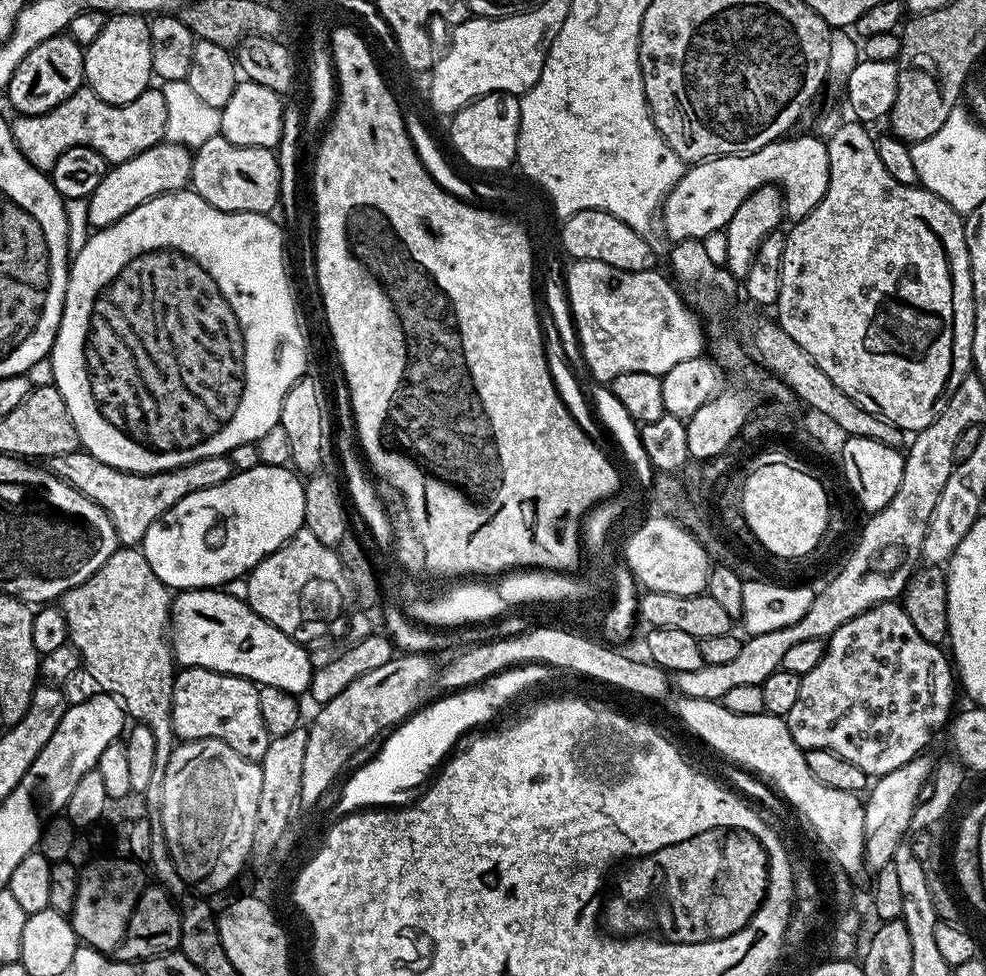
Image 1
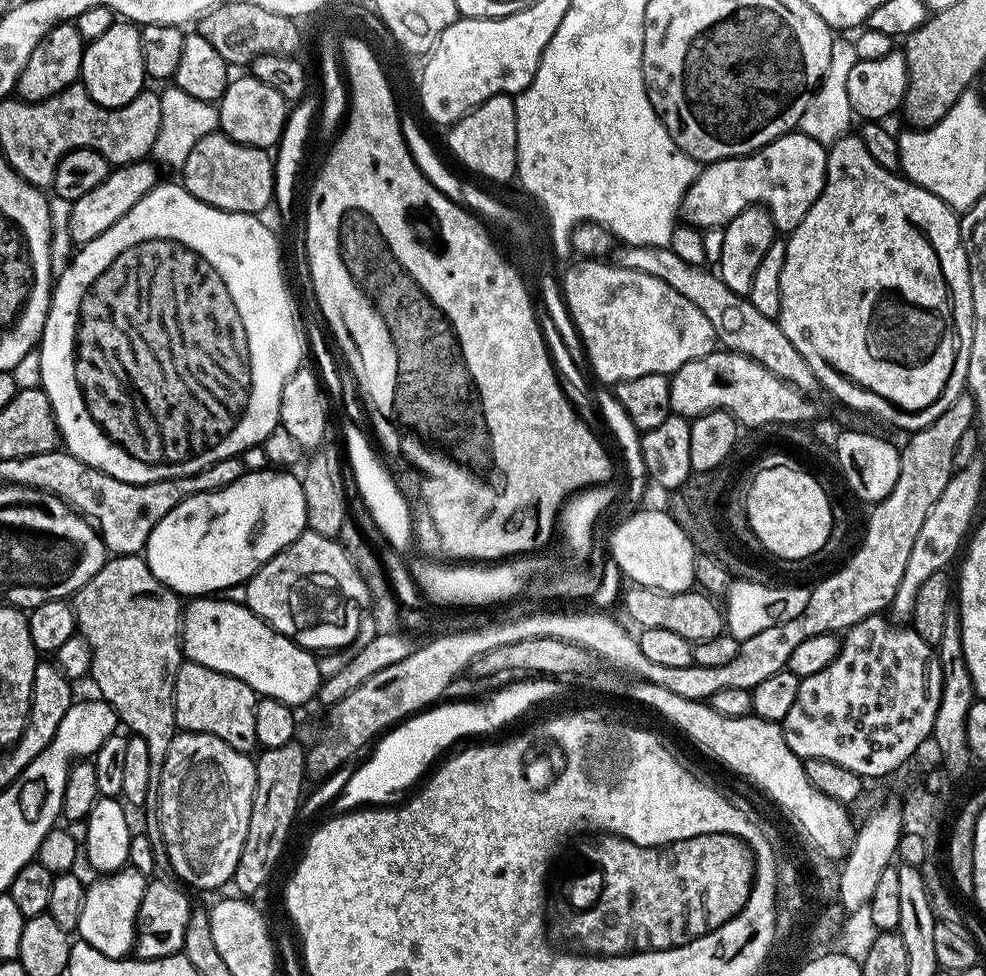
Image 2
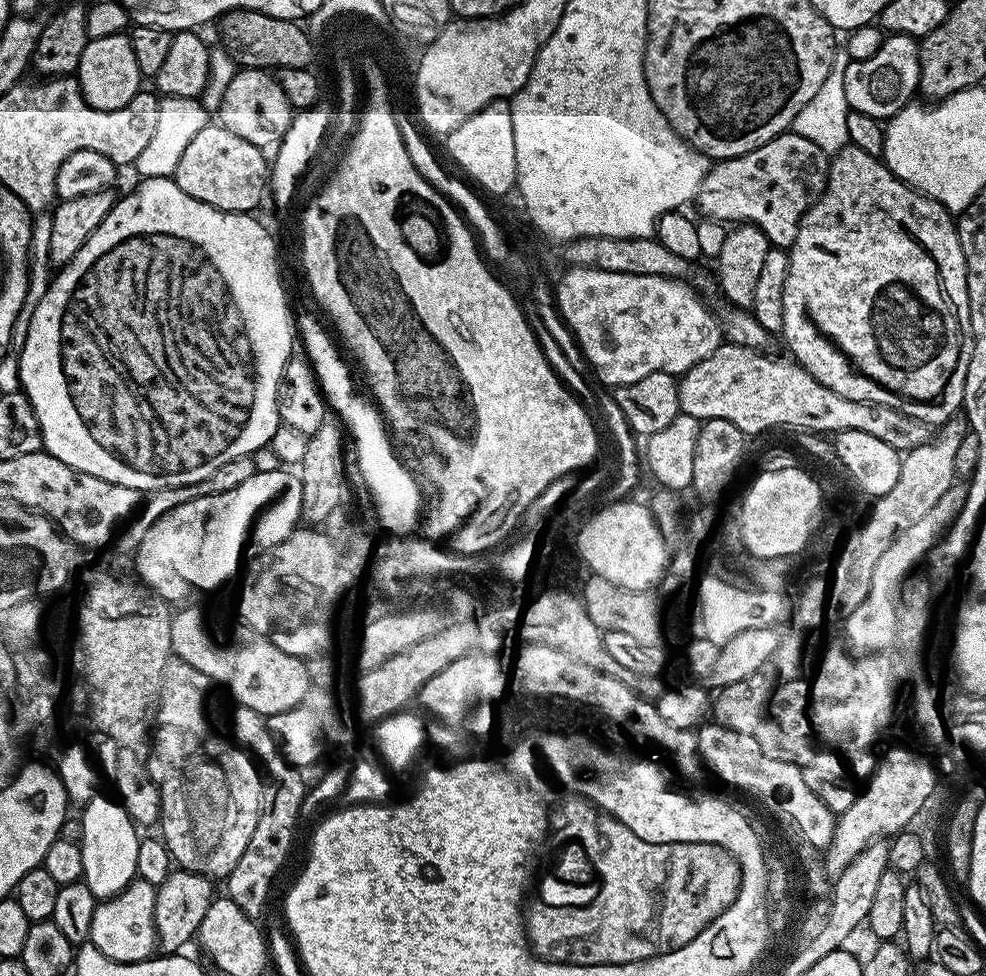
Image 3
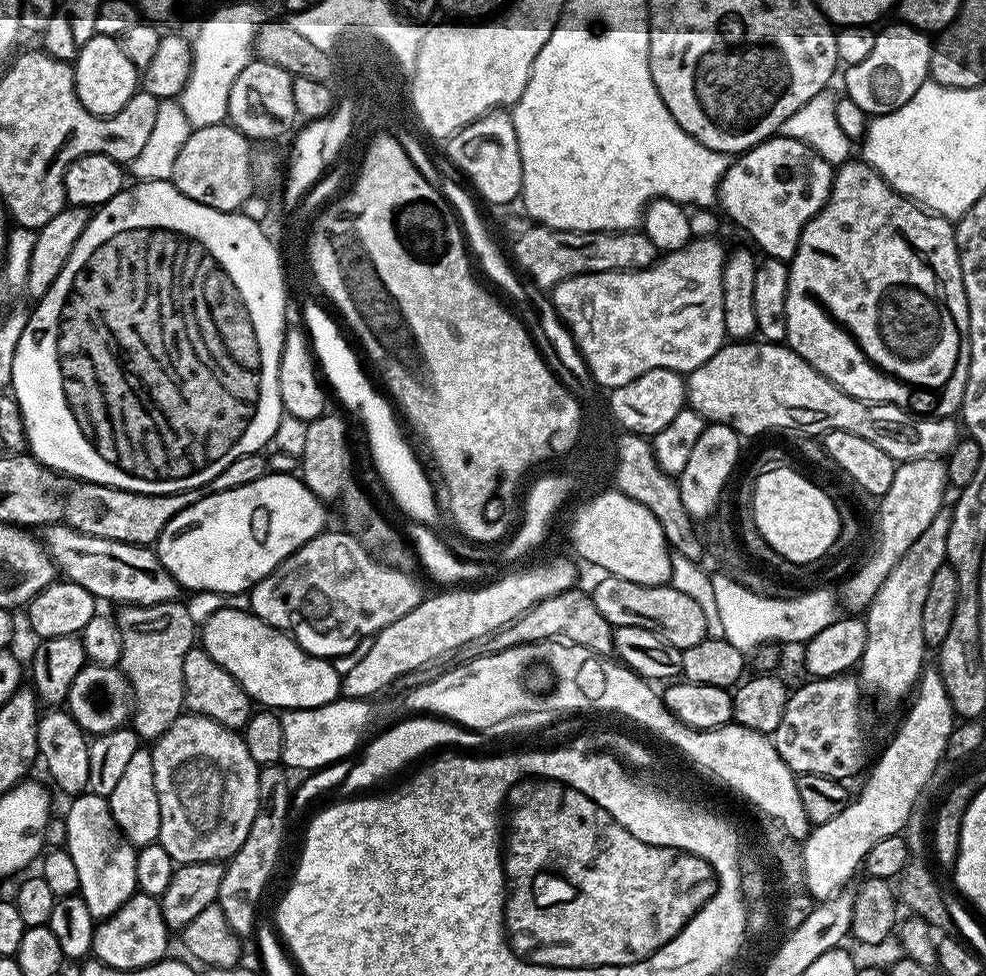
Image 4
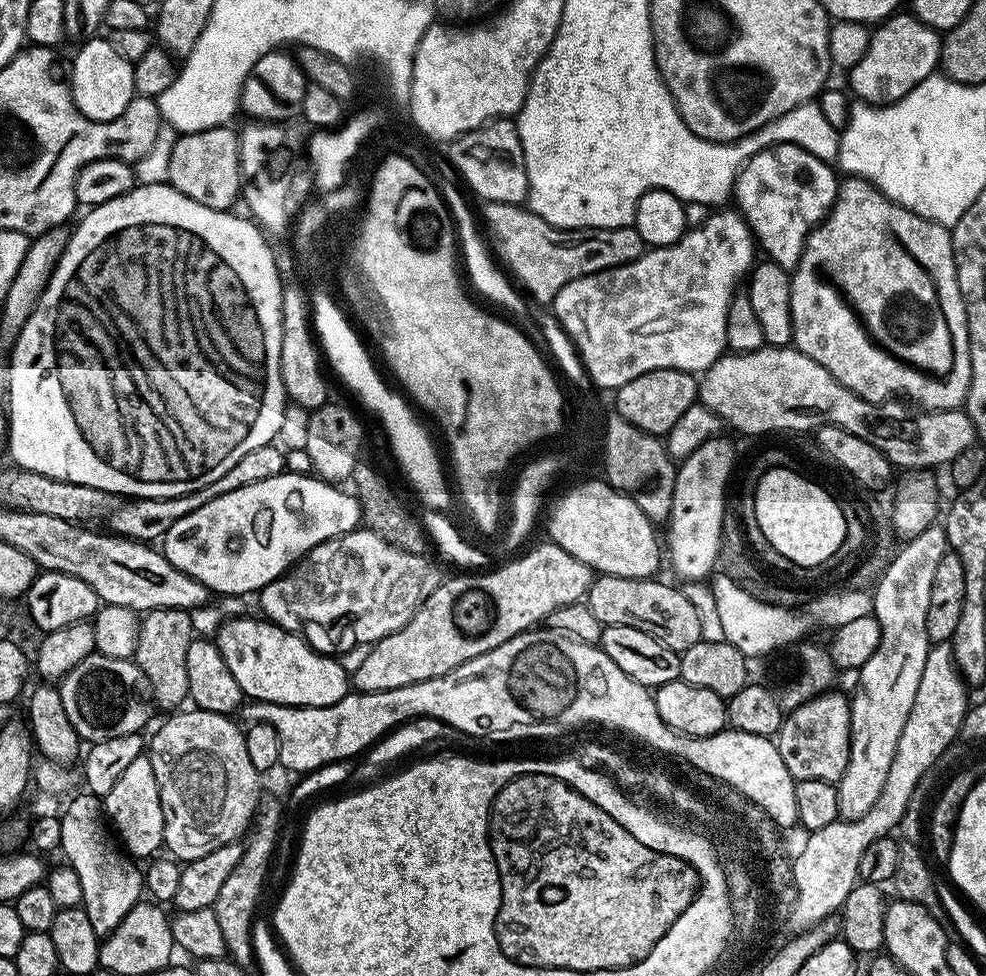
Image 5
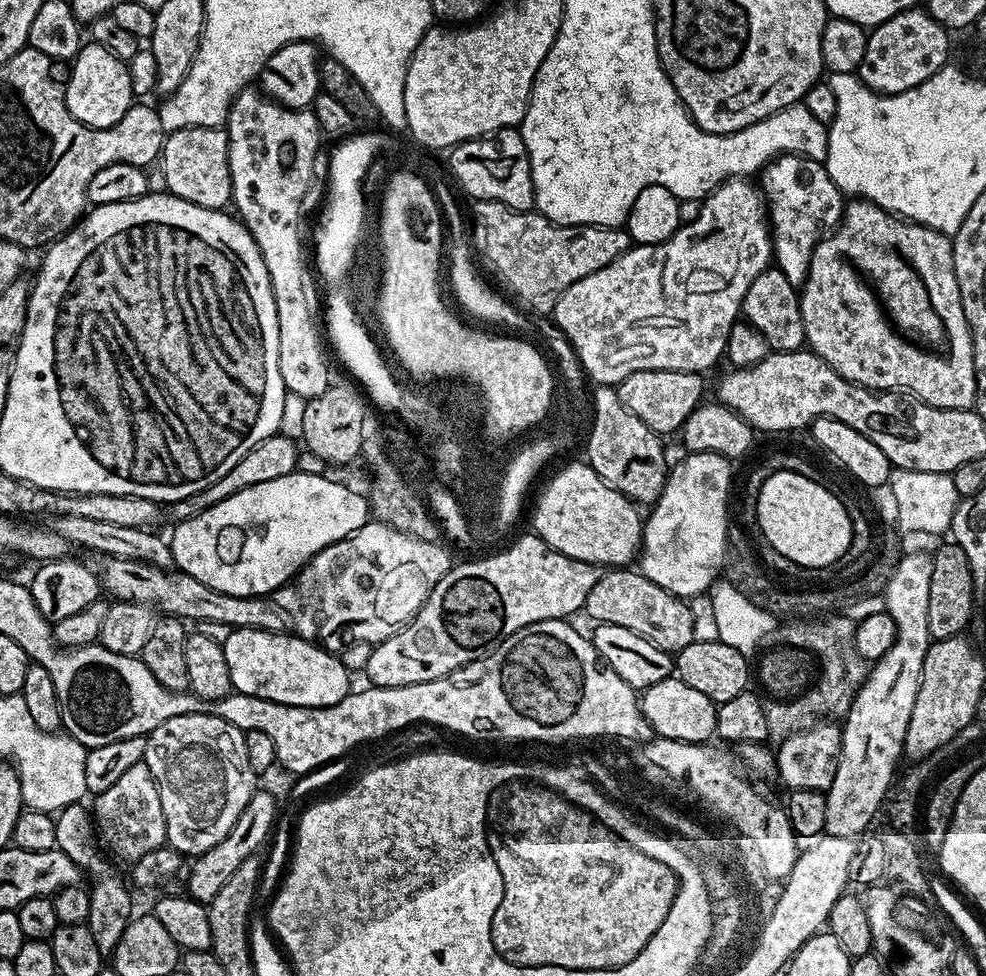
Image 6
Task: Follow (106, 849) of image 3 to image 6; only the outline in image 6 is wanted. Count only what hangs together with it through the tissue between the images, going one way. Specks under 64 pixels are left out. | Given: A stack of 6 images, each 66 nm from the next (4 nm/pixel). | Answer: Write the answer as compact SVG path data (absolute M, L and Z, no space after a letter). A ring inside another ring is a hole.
M83 803L71 804L63 808L56 816L55 830L57 831L56 847L74 861L85 873L90 872L93 876L89 889L90 914L85 923L93 935L98 950L105 957L109 957L117 946L118 939L125 932L131 917L132 900L130 894L117 872L109 862L100 854L84 844L86 838L93 836L94 824L89 809Z

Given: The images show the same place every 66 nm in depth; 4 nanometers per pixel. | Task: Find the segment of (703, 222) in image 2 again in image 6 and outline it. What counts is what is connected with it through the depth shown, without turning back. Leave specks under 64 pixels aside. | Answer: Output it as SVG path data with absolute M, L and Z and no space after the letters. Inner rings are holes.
M787 154L777 156L764 165L758 176L758 187L764 197L766 215L770 221L775 267L786 274L791 284L803 285L818 242L840 225L844 216L845 193L832 181L821 161Z

